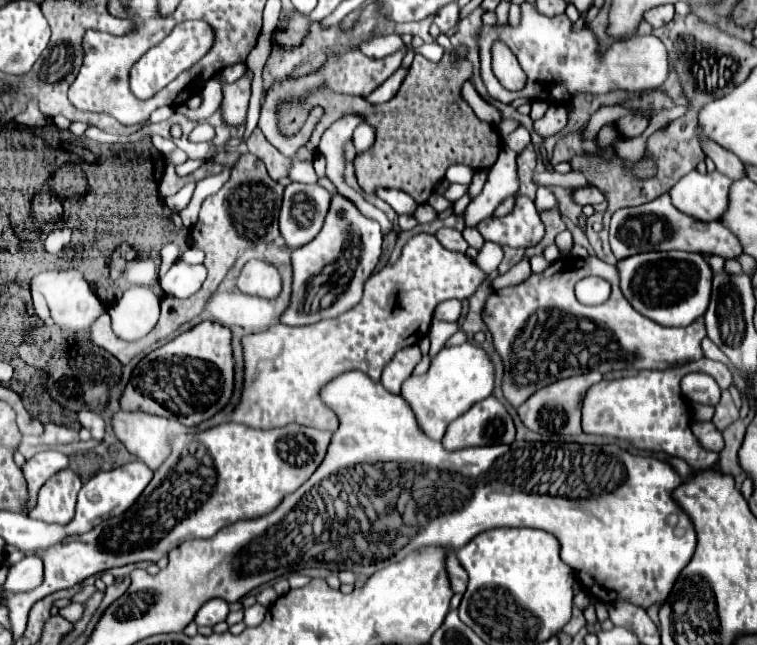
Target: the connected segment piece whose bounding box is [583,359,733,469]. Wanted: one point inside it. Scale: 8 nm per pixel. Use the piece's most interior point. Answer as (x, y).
(648, 409)

